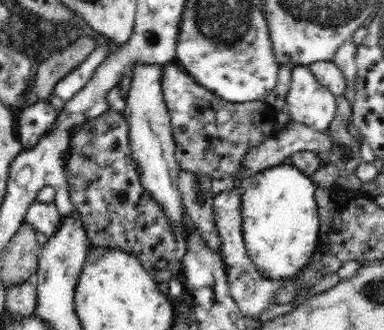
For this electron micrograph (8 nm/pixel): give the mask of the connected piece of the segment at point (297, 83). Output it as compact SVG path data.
M296 65L291 70L291 83L285 96L286 111L293 121L327 131L334 120L336 97L319 84L310 66Z

